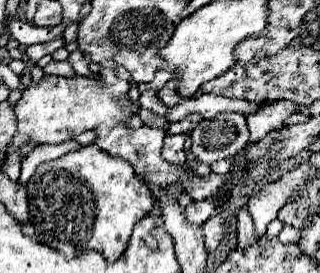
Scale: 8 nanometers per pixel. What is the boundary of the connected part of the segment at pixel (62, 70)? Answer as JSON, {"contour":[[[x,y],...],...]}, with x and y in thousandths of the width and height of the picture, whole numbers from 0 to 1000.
{"contour":[[[163,220],[141,245],[134,245],[131,256],[141,275],[175,275],[194,282],[228,282],[234,275],[231,256],[209,220]]]}

